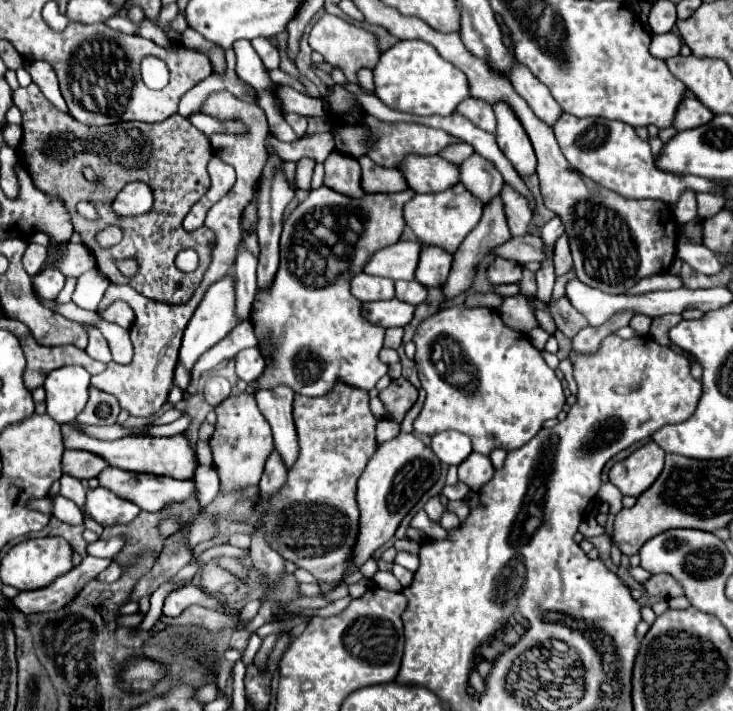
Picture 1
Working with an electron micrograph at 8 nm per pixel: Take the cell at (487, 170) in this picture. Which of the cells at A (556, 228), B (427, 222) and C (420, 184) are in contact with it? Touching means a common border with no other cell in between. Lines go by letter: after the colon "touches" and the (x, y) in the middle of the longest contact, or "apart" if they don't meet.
A: apart
B: touches (472, 194)
C: touches (459, 173)

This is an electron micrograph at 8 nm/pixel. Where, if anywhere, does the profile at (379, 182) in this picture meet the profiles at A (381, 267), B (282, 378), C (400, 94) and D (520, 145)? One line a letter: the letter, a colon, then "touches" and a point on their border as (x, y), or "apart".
A: apart
B: touches (387, 192)
C: apart
D: apart

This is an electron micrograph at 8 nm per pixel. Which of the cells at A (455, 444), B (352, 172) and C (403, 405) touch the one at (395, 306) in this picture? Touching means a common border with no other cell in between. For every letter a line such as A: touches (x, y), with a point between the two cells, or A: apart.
A: apart
B: apart
C: apart

